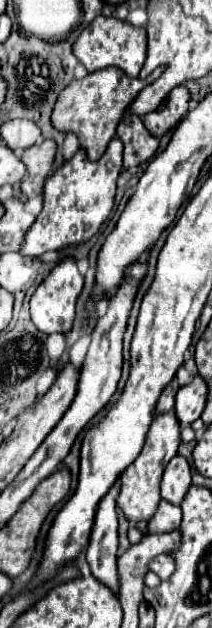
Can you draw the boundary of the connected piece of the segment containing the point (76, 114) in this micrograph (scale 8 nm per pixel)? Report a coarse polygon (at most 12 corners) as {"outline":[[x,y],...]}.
{"outline":[[116,68],[72,80],[52,112],[90,160],[116,136],[146,80]]}

